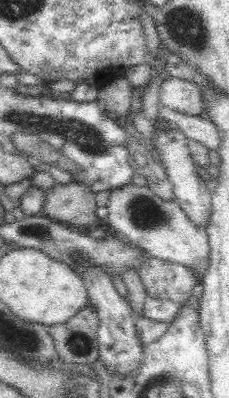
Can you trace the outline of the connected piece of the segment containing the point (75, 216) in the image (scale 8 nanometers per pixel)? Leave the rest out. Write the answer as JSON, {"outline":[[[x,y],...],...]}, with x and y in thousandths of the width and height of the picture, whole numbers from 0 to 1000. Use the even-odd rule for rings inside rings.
{"outline":[[[349,457],[253,462],[201,480],[201,510],[175,538],[288,565],[419,568],[415,487]]]}

